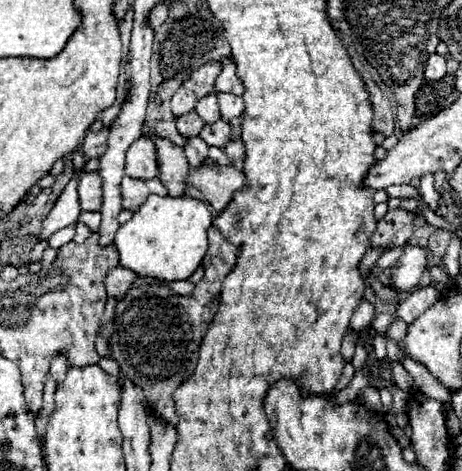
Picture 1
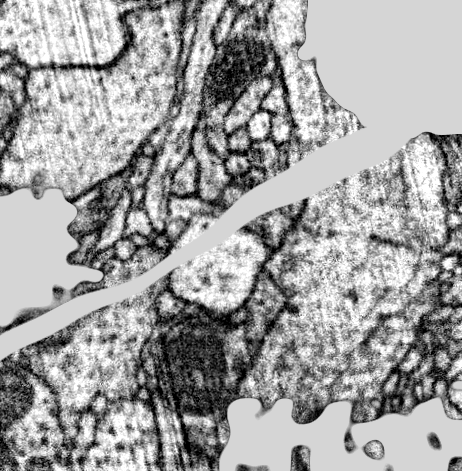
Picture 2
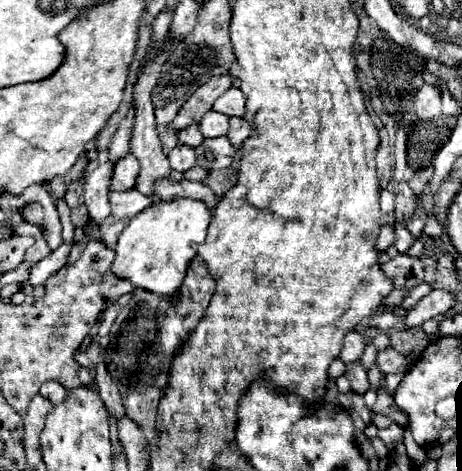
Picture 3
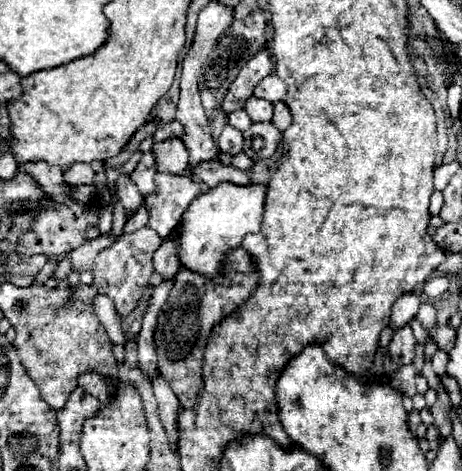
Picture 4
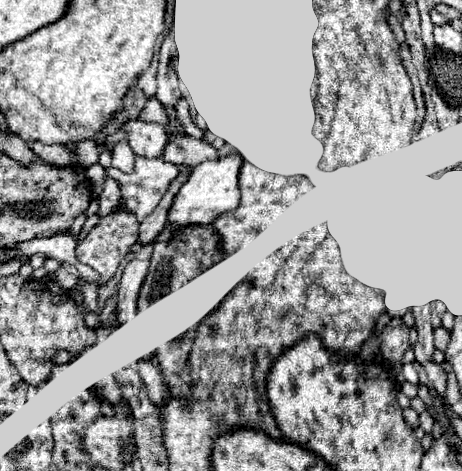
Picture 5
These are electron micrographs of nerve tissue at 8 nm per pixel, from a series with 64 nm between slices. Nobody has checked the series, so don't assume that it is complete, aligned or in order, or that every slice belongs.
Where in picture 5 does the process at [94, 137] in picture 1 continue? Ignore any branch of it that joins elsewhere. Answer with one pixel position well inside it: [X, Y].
[108, 200]

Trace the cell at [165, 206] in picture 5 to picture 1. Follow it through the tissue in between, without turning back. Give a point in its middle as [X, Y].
[119, 280]

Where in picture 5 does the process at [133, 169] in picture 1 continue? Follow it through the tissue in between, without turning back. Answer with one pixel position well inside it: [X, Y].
[147, 141]

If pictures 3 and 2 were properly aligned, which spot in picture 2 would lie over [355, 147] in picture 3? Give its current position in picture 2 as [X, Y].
[424, 168]

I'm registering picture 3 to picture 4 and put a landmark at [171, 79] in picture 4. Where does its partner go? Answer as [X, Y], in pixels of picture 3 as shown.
[123, 95]

